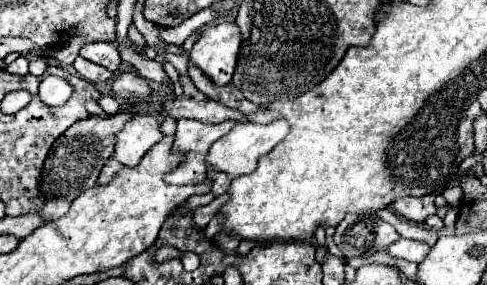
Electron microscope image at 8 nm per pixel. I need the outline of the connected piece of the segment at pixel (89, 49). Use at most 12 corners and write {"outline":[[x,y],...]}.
{"outline":[[112,42],[86,44],[80,56],[116,72],[120,54]]}

